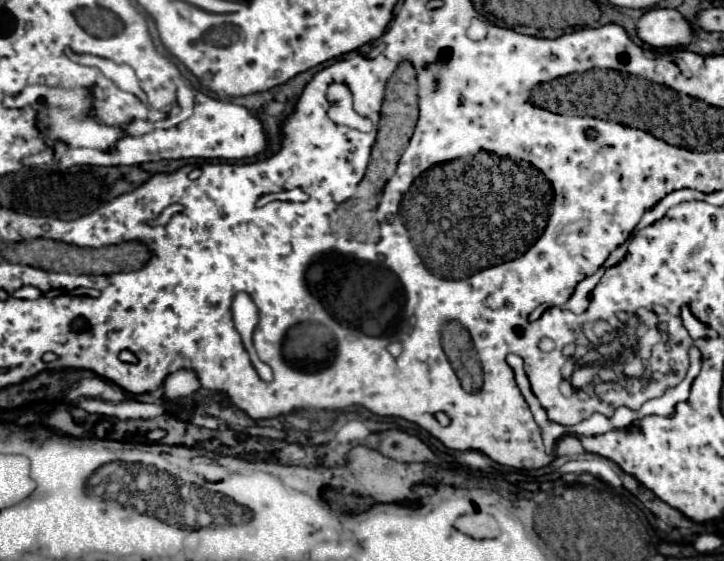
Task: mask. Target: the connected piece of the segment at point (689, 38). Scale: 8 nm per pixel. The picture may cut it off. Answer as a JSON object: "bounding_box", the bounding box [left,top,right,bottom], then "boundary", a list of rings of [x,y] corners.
{"bounding_box":[638,9,696,49],"boundary":[[[650,9],[638,19],[638,37],[652,47],[668,49],[694,43],[696,31],[676,9]]]}

